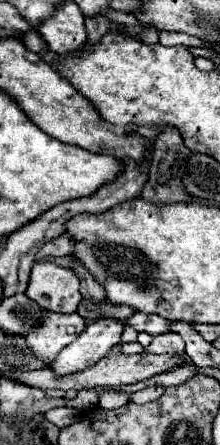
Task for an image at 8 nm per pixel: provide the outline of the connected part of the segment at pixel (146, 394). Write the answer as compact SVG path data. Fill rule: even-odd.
M149 386L149 388L143 388L135 394L131 394L131 400L137 402L137 404L145 404L145 402L151 402L151 400L157 400L161 398L161 394L165 392L163 386Z

